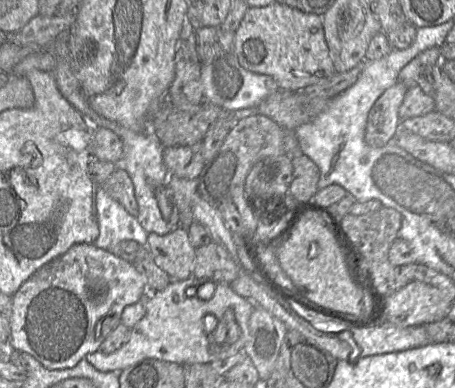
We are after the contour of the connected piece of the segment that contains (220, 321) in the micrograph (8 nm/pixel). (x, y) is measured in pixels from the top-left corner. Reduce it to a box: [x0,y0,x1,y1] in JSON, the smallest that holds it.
[85,275,254,372]

